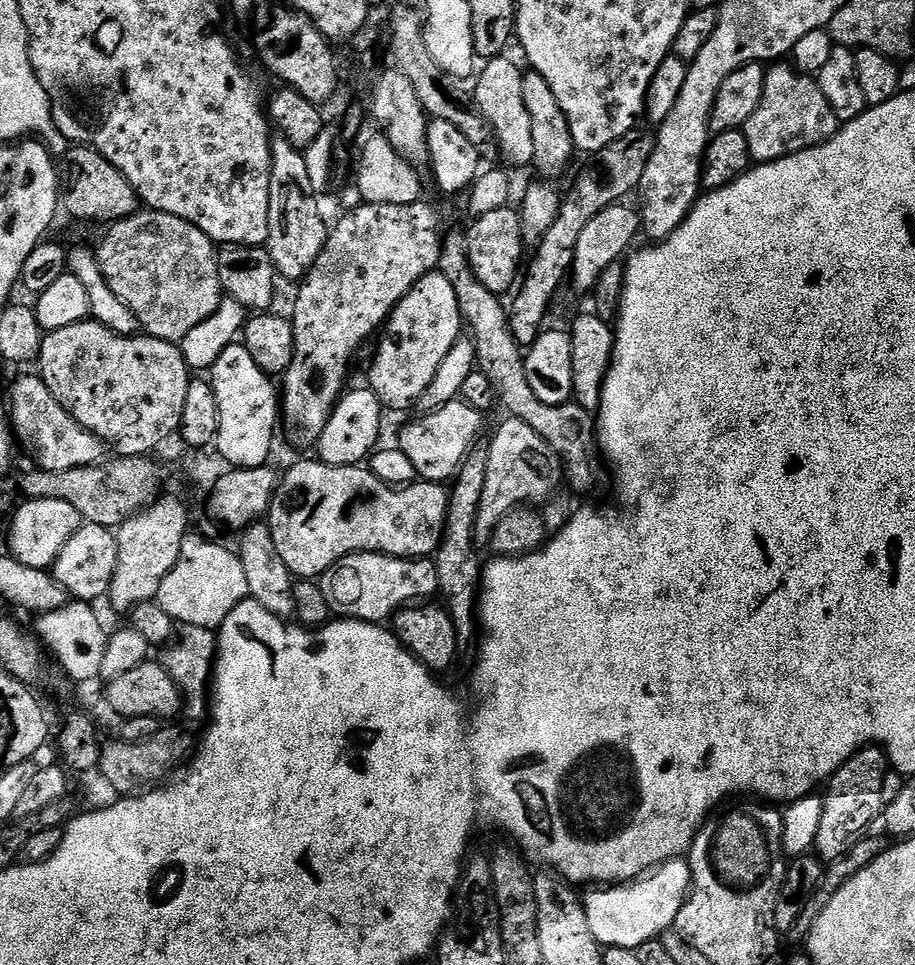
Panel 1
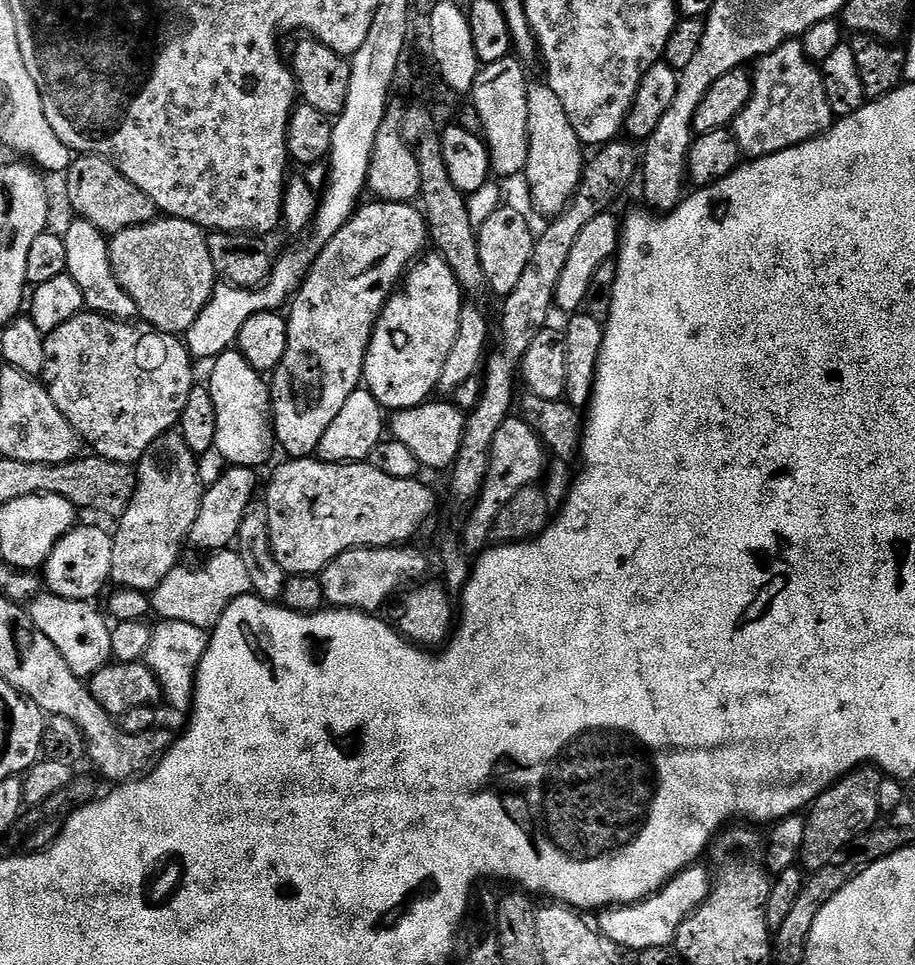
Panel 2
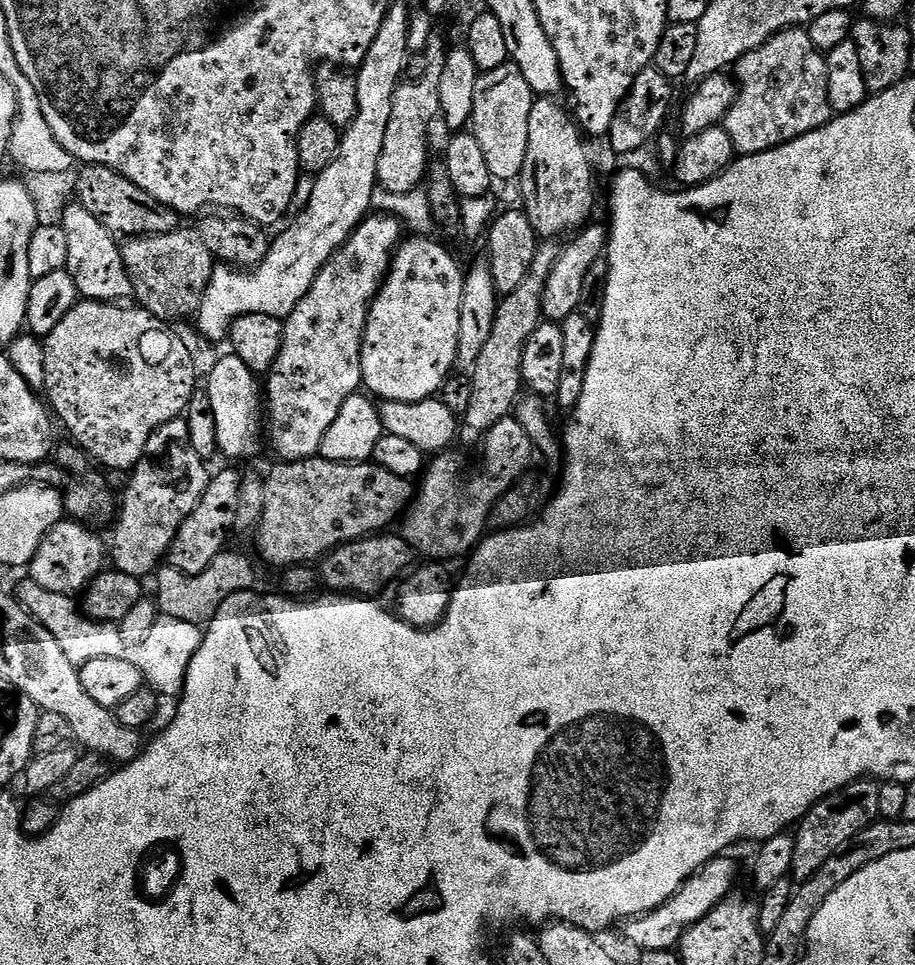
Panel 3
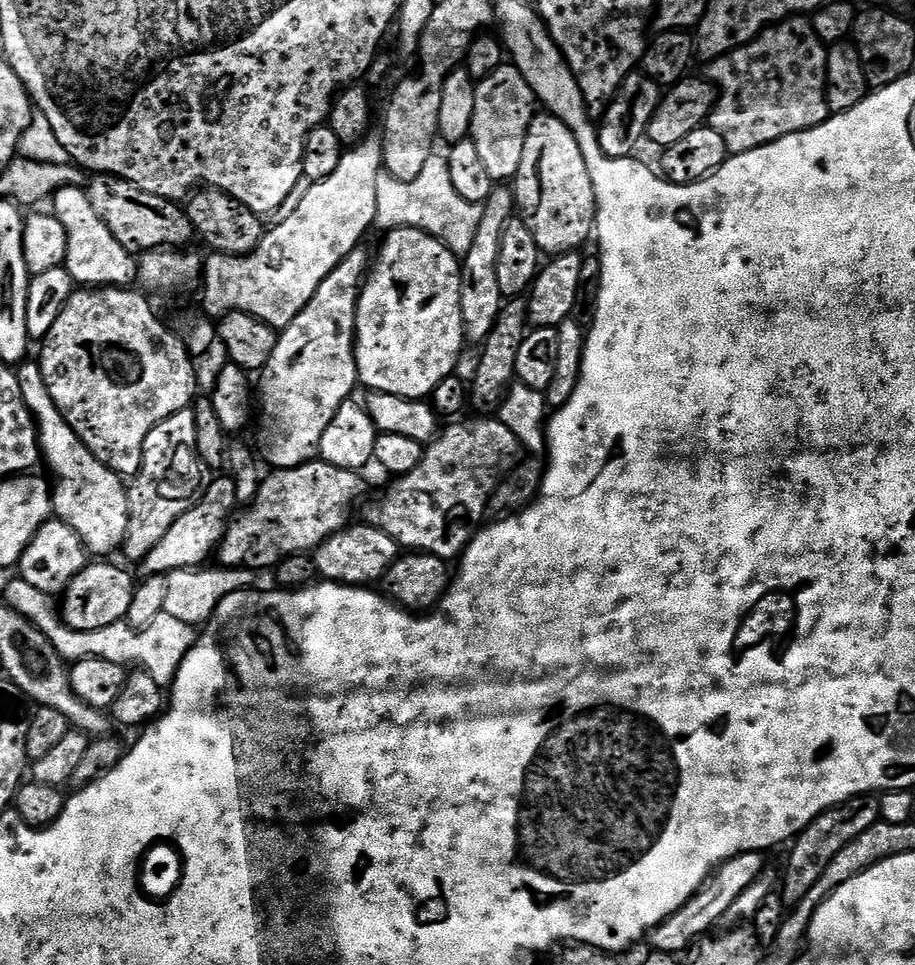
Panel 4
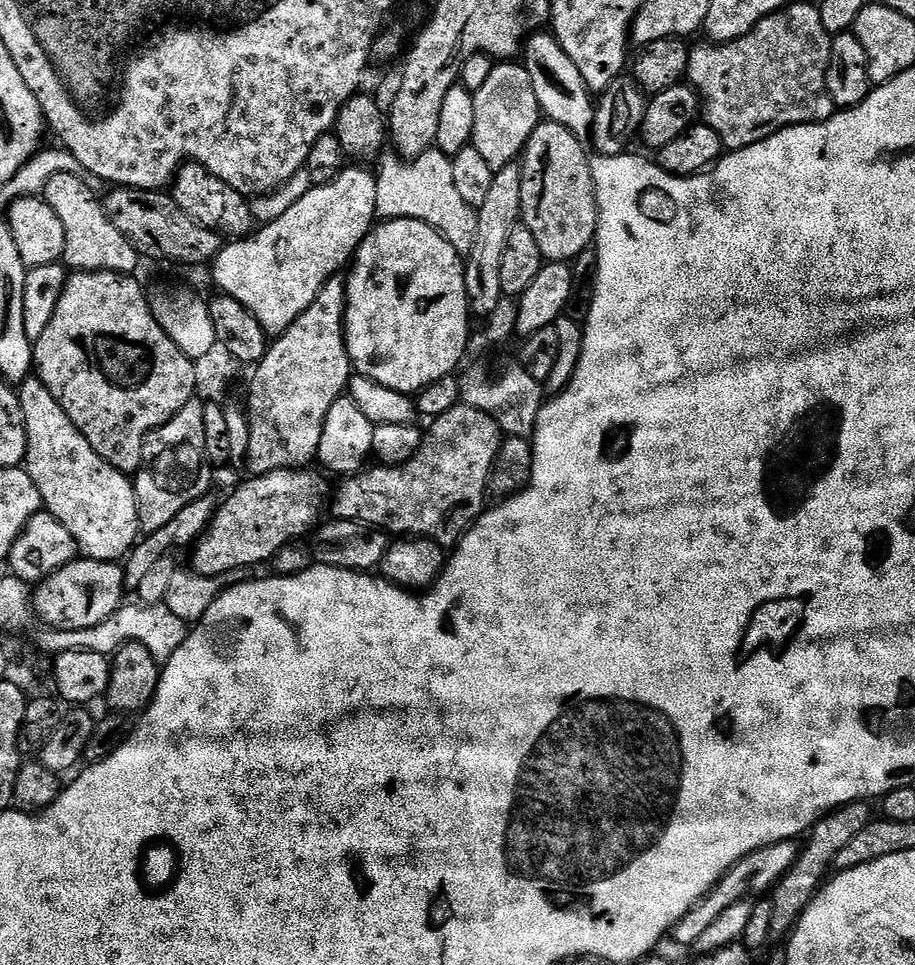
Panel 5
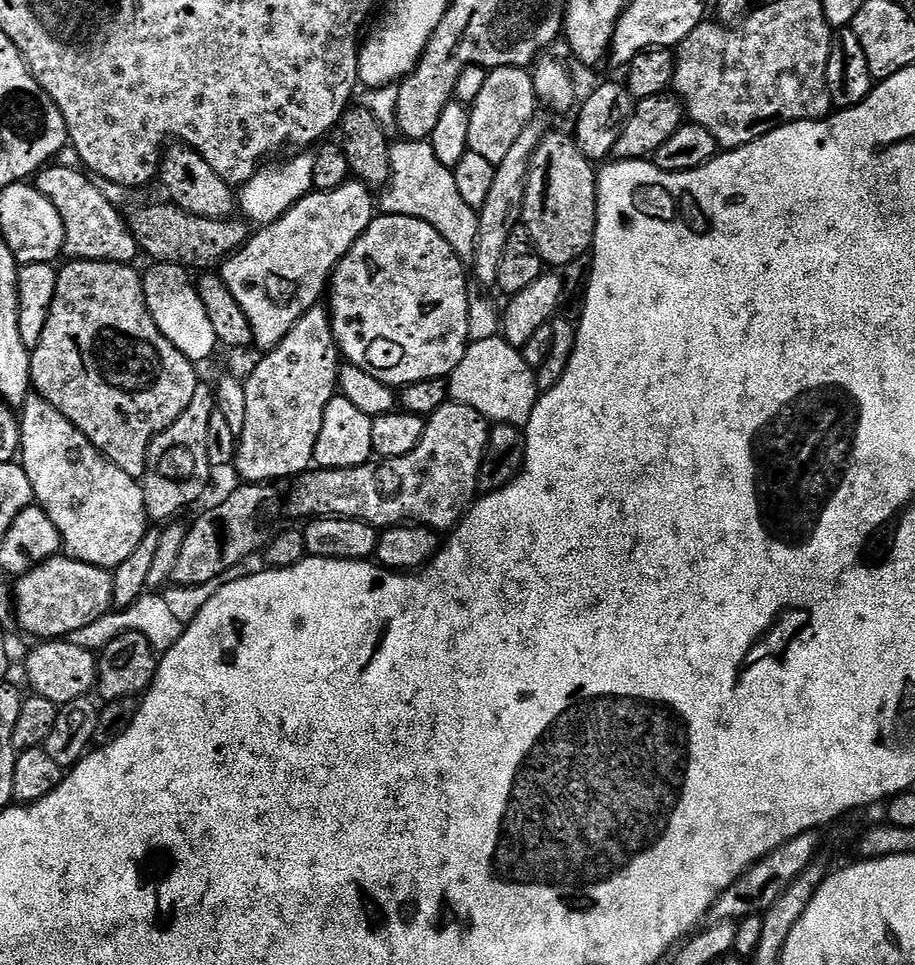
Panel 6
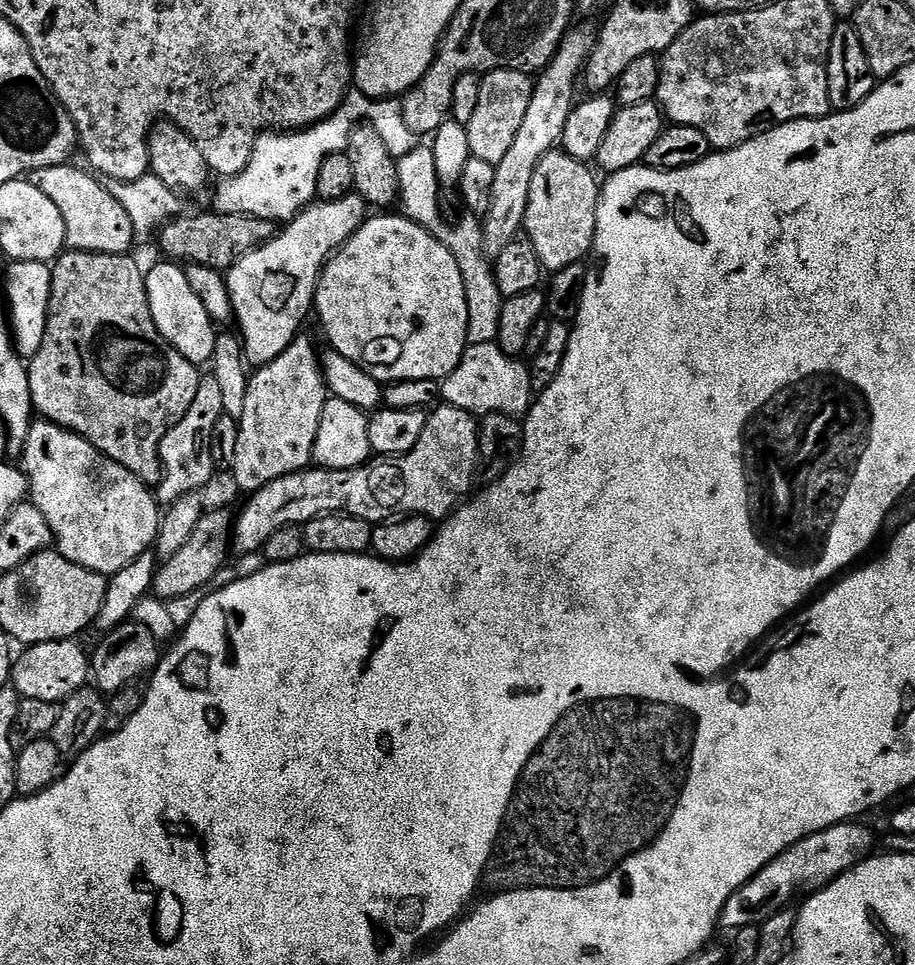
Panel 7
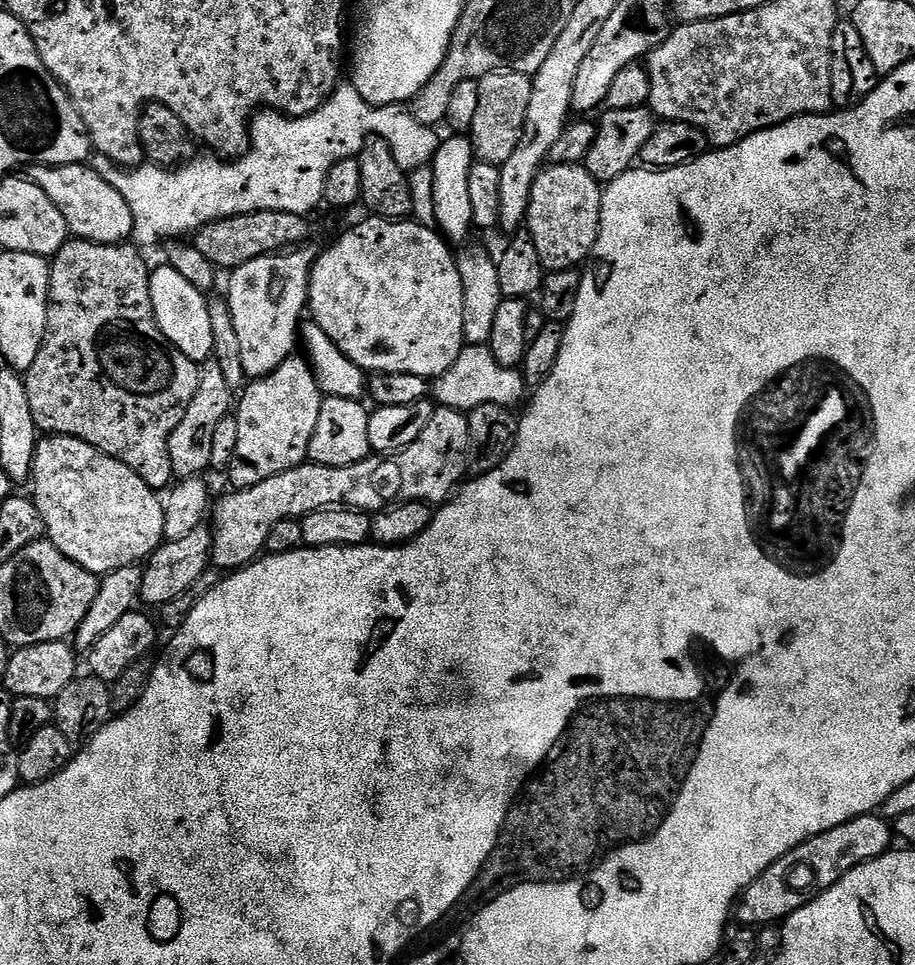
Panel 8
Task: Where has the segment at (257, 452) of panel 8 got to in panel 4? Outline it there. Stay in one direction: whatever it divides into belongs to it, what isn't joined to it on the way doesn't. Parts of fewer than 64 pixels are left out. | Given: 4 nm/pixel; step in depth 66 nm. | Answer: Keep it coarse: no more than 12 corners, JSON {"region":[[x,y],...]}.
{"region":[[350,250],[259,373],[269,469],[317,459],[358,388]]}

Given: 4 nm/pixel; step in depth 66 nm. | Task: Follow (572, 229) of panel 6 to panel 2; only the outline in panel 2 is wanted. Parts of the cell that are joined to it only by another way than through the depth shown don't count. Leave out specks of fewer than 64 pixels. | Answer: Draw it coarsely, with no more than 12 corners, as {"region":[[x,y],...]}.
{"region":[[546,82],[526,94],[533,206],[555,218],[576,195],[585,149]]}

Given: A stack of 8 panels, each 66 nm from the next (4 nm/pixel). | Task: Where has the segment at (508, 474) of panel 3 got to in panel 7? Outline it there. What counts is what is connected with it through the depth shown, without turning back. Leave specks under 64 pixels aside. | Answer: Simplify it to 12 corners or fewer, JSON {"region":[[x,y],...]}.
{"region":[[441,403],[400,456],[309,466],[247,497],[232,548],[287,524],[436,522],[473,491],[480,430]]}

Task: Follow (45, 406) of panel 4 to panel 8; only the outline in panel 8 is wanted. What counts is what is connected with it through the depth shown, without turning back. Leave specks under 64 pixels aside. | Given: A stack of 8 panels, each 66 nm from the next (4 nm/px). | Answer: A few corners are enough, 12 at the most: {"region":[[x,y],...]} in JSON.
{"region":[[73,436],[37,439],[31,499],[88,572],[165,543],[164,500]]}

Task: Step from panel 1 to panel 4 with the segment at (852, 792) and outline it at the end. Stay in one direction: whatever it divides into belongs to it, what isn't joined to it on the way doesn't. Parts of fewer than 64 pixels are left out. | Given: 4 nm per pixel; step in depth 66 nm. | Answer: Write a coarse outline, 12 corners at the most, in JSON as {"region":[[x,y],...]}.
{"region":[[855,796],[814,818],[790,844],[782,899],[795,906],[830,858],[879,820]]}

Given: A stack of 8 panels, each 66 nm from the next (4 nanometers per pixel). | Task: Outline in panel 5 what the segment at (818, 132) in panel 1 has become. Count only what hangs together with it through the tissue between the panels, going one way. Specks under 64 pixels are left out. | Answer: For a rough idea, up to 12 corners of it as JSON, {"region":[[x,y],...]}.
{"region":[[794,2],[686,80],[725,149],[833,116],[832,37]]}

